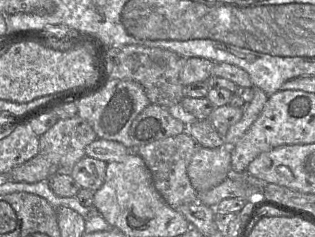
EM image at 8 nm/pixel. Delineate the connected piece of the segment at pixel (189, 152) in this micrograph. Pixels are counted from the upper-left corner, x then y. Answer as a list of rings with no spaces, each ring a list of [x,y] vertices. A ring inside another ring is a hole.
[[[186,132],[160,139],[130,151],[137,153],[151,172],[156,190],[164,201],[176,209],[182,204],[198,201],[198,193],[188,177],[188,165],[197,149],[196,141]]]

